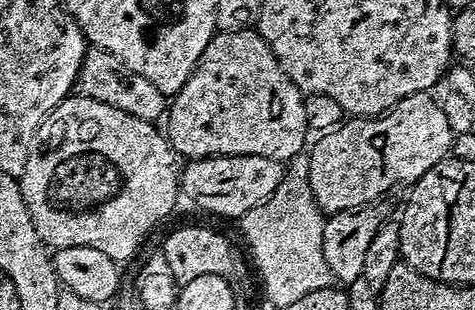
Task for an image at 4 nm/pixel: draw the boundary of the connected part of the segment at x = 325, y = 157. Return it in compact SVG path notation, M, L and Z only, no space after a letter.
M421 91L404 97L391 111L377 117L350 117L337 126L317 136L318 140L309 148L310 183L308 190L314 194L318 207L327 216L341 211L357 211L367 203L379 202L397 183L413 185L428 169L442 162L451 154L455 133L444 117L441 102L433 94Z

